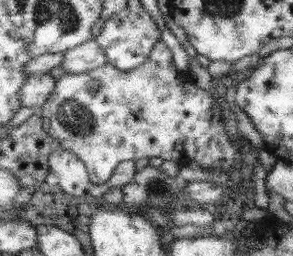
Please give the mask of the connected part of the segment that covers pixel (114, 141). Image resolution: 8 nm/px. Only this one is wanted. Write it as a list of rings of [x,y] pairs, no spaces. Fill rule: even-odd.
[[[163,40],[157,43],[149,59],[138,68],[124,71],[108,63],[105,67],[84,73],[83,88],[77,86],[79,80],[59,80],[55,94],[41,107],[41,116],[45,130],[55,138],[57,146],[73,151],[85,161],[94,183],[106,183],[123,161],[153,156],[181,162],[196,160],[203,171],[207,172],[221,170],[229,173],[231,167],[235,166],[241,169],[240,154],[248,148],[245,142],[241,137],[240,143],[231,142],[223,124],[221,106],[211,97],[211,93],[195,84],[189,72],[177,70],[173,54]],[[92,80],[99,80],[100,86],[95,92],[87,90]]]

